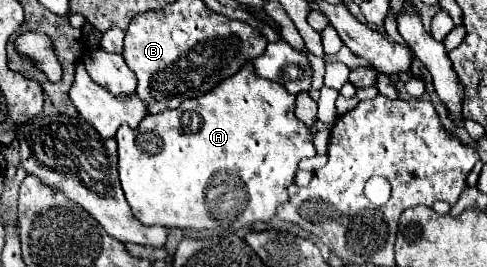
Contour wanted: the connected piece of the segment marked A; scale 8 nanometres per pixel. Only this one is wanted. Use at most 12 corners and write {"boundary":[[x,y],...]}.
{"boundary":[[253,64],[117,130],[133,216],[269,222],[314,134]]}

